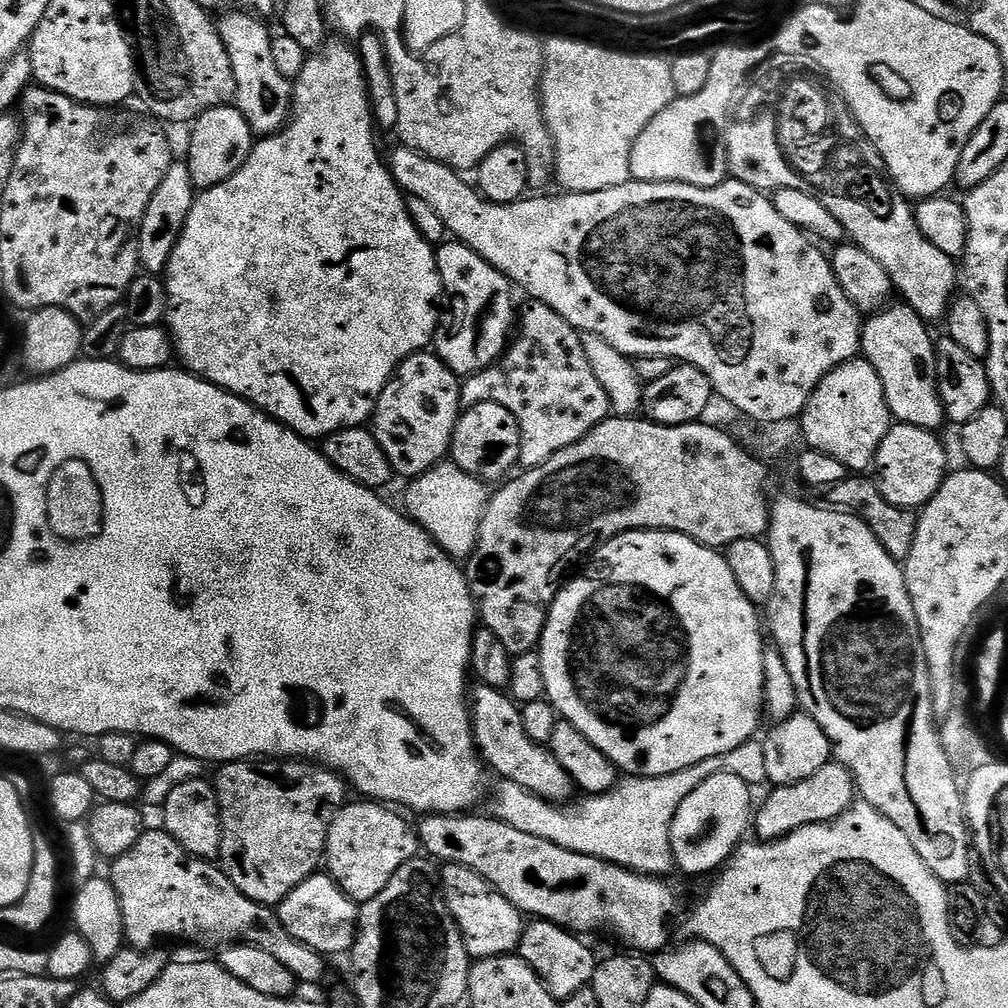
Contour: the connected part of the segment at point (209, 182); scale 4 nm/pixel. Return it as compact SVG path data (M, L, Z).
M235 106L206 110L201 116L196 117L191 128L192 137L188 140L186 163L190 170L192 185L198 190L213 188L226 182L226 178L234 175L252 152L254 143L252 127Z

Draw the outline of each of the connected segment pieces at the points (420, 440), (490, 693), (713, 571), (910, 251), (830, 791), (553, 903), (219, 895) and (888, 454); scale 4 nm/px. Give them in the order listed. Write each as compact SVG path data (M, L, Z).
M432 350L415 352L414 355L406 357L401 362L400 369L388 381L378 398L376 410L372 413L370 431L375 434L378 446L382 446L386 458L392 464L392 471L397 477L415 478L421 476L426 470L441 463L449 455L456 419L460 417L462 411L461 383L461 377L454 375Z
M477 683L476 689L470 692L470 711L472 713L472 733L476 739L476 747L485 765L497 772L500 780L509 780L518 786L522 786L528 792L536 796L542 796L545 800L553 802L568 802L573 799L574 785L570 774L562 770L562 762L554 758L552 751L543 744L536 744L530 734L526 734L526 726L522 726L521 705L517 704L507 691L492 688L489 684Z
M641 530L623 532L613 540L604 541L591 560L592 565L581 576L573 575L554 598L538 645L544 694L555 706L559 719L570 722L582 734L586 734L586 738L590 738L590 742L594 742L594 746L598 746L598 750L602 750L602 754L606 754L606 758L610 758L610 762L614 762L621 773L629 772L632 778L651 778L687 768L695 769L698 762L730 754L730 750L738 750L738 746L753 739L760 728L764 710L766 636L762 631L761 613L760 616L756 613L759 612L757 605L752 604L746 594L742 594L742 586L734 582L734 574L730 574L730 566L723 555L717 549L708 548L694 542L694 538L686 538L677 532Z
M900 195L896 199L896 212L890 212L888 220L876 220L868 208L860 208L860 204L852 204L852 200L827 200L824 205L830 214L834 214L834 218L838 218L838 222L842 222L851 243L882 262L886 274L890 274L893 289L898 296L900 292L899 299L903 303L913 308L926 322L943 321L947 317L958 292L957 261L926 242L922 230L918 230L913 205L905 197Z
M829 762L818 770L818 774L810 774L802 782L794 782L790 786L773 787L772 793L764 800L764 805L754 812L754 832L764 842L783 840L794 830L805 828L811 824L828 824L838 819L852 807L857 799L856 782L852 775L840 764Z
M428 814L423 817L424 820L418 824L418 840L429 857L433 861L439 862L441 865L457 864L458 866L466 866L470 870L474 870L482 878L486 878L494 886L494 890L498 890L498 894L502 894L502 898L506 898L514 907L520 911L525 917L535 918L538 920L548 920L551 924L556 924L560 928L566 928L570 932L577 934L585 934L584 932L600 932L605 928L608 932L613 932L618 939L624 944L629 944L629 949L635 950L640 954L659 954L669 947L668 939L672 936L672 931L678 928L678 921L685 915L684 896L671 884L671 879L661 878L658 876L643 876L640 872L632 872L628 868L623 868L620 864L614 862L606 862L603 855L587 852L586 854L578 854L574 850L566 850L562 846L554 846L554 842L546 842L546 838L534 838L534 834L522 834L522 830L514 830L514 826L507 824L505 820L497 820L491 815L472 816L476 814Z
M145 830L142 834L142 838L138 838L138 842L130 850L126 850L126 854L122 854L118 859L111 861L110 879L114 890L118 894L118 902L122 906L122 918L124 919L124 939L131 947L134 948L155 948L161 942L168 942L164 940L185 940L188 944L201 944L204 948L213 948L213 950L219 950L229 944L239 944L241 942L246 944L257 944L262 950L266 950L274 958L278 958L278 962L282 962L282 966L286 966L286 970L293 972L297 978L297 981L301 985L304 984L316 984L324 976L324 963L326 963L325 957L319 952L315 952L310 946L300 944L295 938L290 935L286 930L286 926L282 926L279 915L271 907L261 906L255 904L250 898L246 898L246 894L242 894L238 890L238 886L234 886L234 882L230 882L230 878L224 872L224 869L217 866L211 860L199 860L197 856L191 856L188 851L177 842L174 837L168 832L163 830Z
M899 422L893 423L888 429L886 438L876 451L874 461L874 483L877 490L890 502L899 508L919 510L938 494L945 476L950 471L948 452L939 440L937 433L931 428L919 428Z

